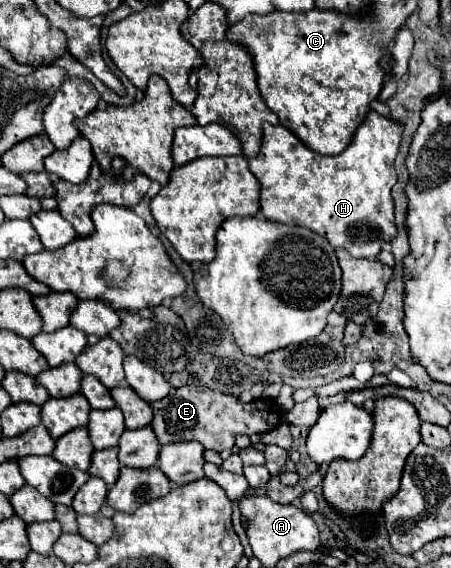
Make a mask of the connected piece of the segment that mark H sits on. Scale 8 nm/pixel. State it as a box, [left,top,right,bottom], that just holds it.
[249,111,401,257]

